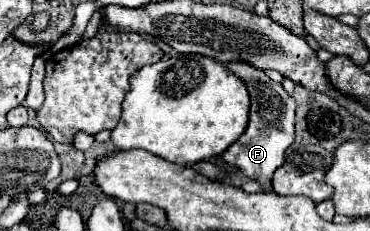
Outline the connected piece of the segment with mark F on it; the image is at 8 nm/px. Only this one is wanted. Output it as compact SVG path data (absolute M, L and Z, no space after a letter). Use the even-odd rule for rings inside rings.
M226 63L228 69L236 77L240 77L250 93L252 105L250 105L250 123L248 129L242 133L242 137L232 143L222 159L228 165L236 165L246 173L250 179L256 179L262 183L264 191L272 191L270 181L274 171L284 163L284 151L294 141L294 99L284 91L284 87L276 81L272 81L264 71L252 67L250 63Z

